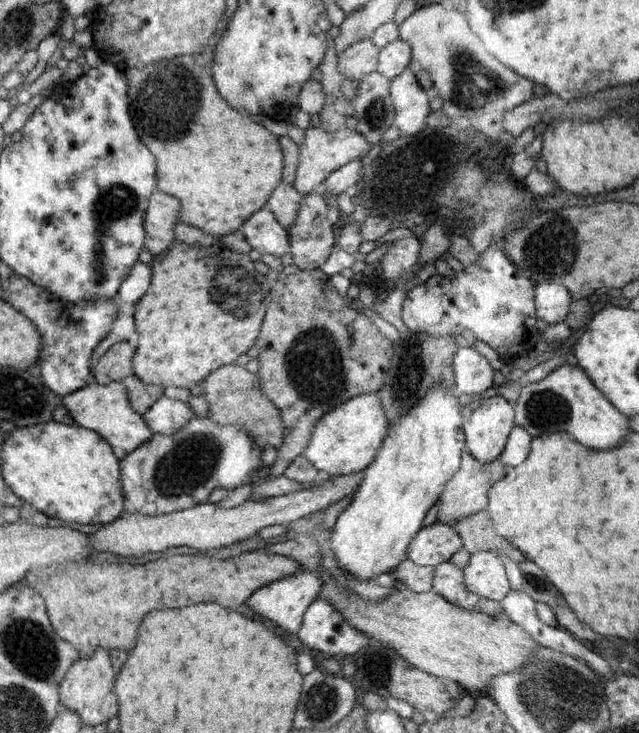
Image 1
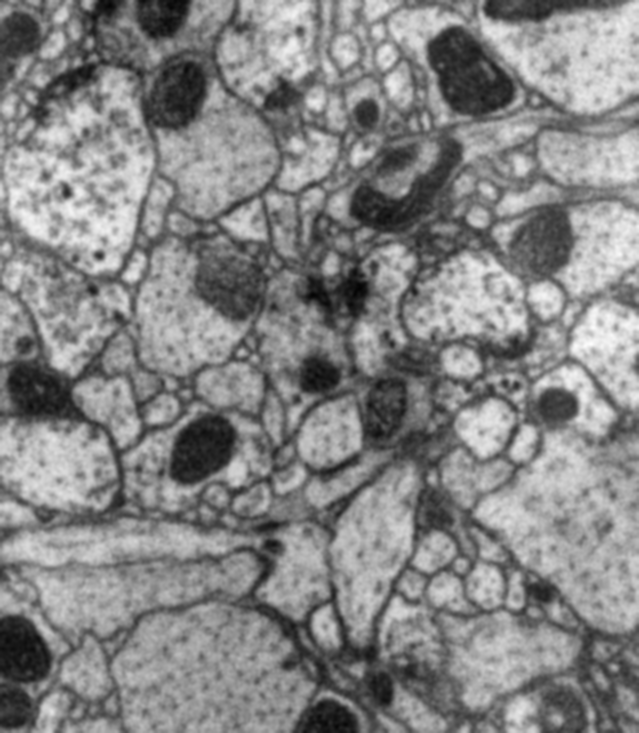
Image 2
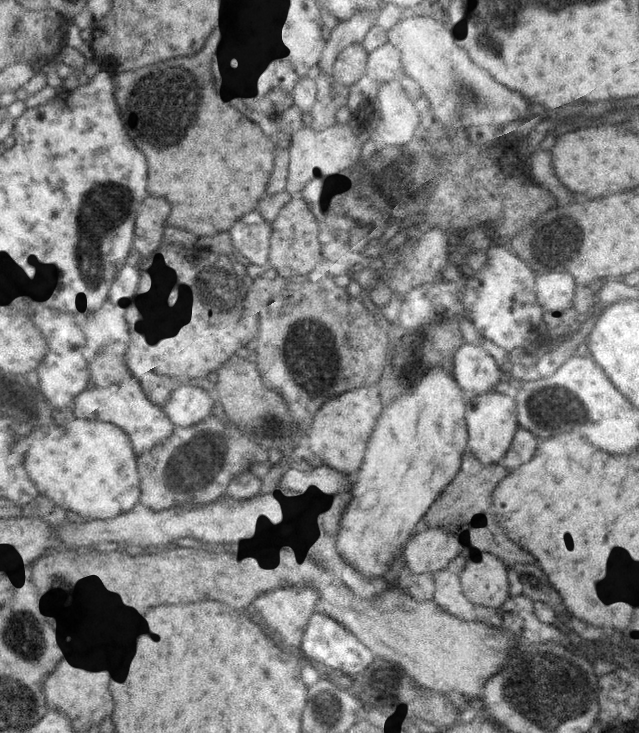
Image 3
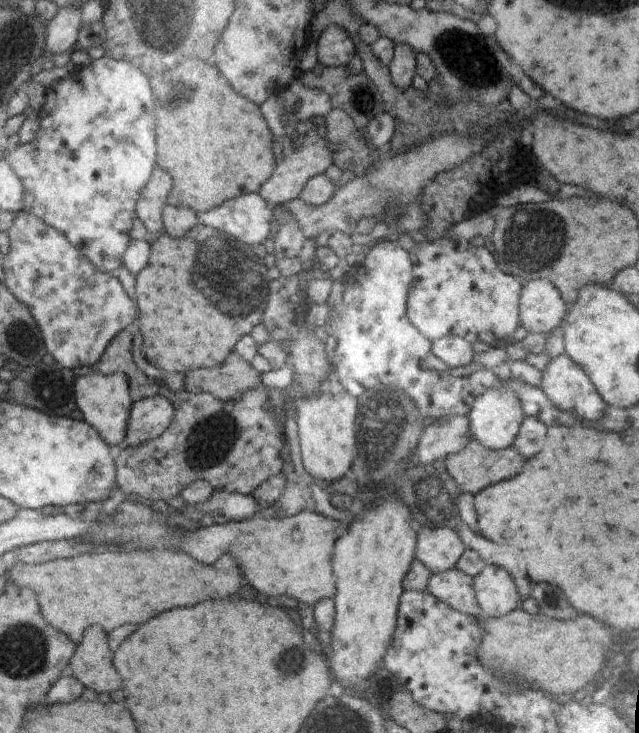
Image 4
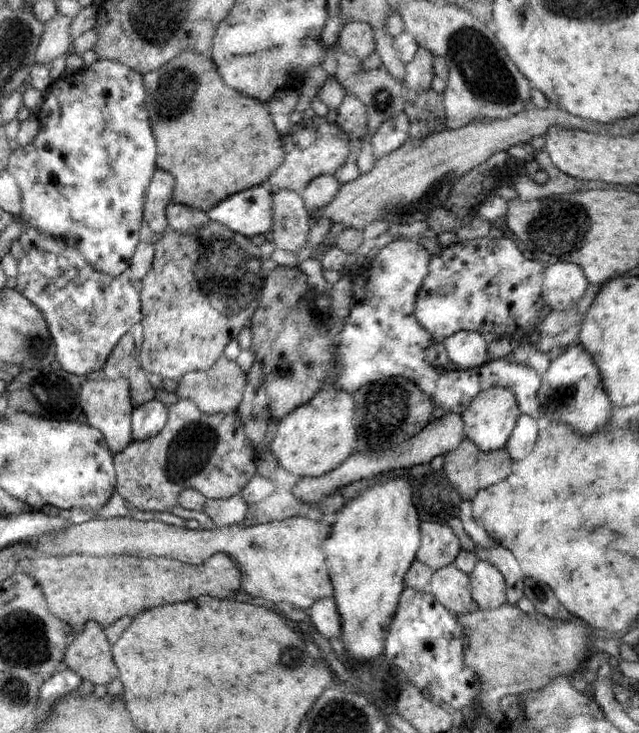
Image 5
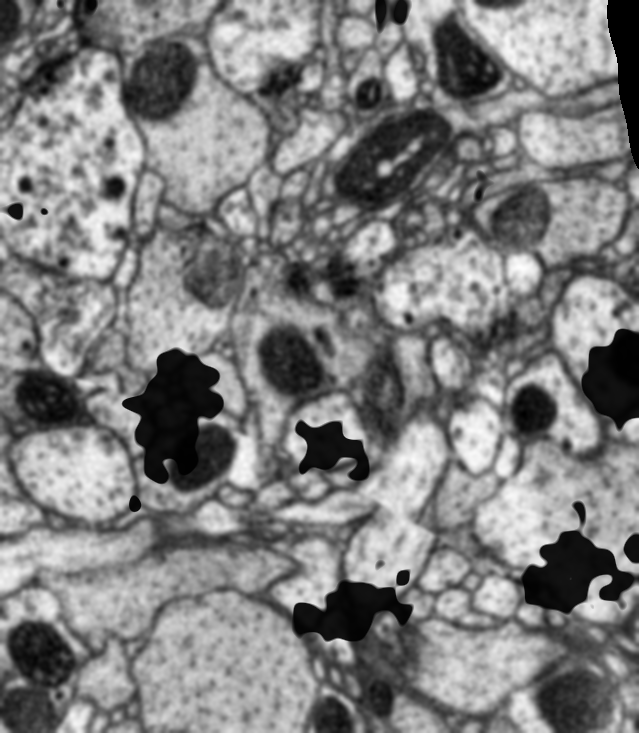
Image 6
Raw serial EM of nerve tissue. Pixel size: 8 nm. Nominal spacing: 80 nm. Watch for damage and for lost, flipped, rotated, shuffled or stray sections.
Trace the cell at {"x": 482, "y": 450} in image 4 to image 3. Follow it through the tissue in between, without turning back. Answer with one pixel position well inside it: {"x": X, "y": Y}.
{"x": 469, "y": 497}

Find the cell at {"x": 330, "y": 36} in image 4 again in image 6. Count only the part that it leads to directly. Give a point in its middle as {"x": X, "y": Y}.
{"x": 356, "y": 34}

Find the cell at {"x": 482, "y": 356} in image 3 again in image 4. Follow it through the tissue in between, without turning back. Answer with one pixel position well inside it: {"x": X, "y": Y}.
{"x": 454, "y": 350}

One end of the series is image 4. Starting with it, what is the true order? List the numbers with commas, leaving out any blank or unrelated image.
4, 5, 2, 6, 1, 3

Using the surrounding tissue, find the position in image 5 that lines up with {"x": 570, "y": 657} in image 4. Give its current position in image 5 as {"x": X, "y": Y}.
{"x": 563, "y": 652}

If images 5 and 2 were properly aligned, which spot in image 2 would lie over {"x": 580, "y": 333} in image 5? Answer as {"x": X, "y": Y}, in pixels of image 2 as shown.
{"x": 566, "y": 348}

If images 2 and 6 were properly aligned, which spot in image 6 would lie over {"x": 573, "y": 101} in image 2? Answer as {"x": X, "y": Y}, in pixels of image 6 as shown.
{"x": 550, "y": 84}

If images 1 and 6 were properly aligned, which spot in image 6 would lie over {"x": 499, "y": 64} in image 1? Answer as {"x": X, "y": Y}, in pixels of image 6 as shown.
{"x": 486, "y": 55}

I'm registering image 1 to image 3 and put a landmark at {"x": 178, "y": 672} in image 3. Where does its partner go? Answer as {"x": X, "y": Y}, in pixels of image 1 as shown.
{"x": 176, "y": 678}

